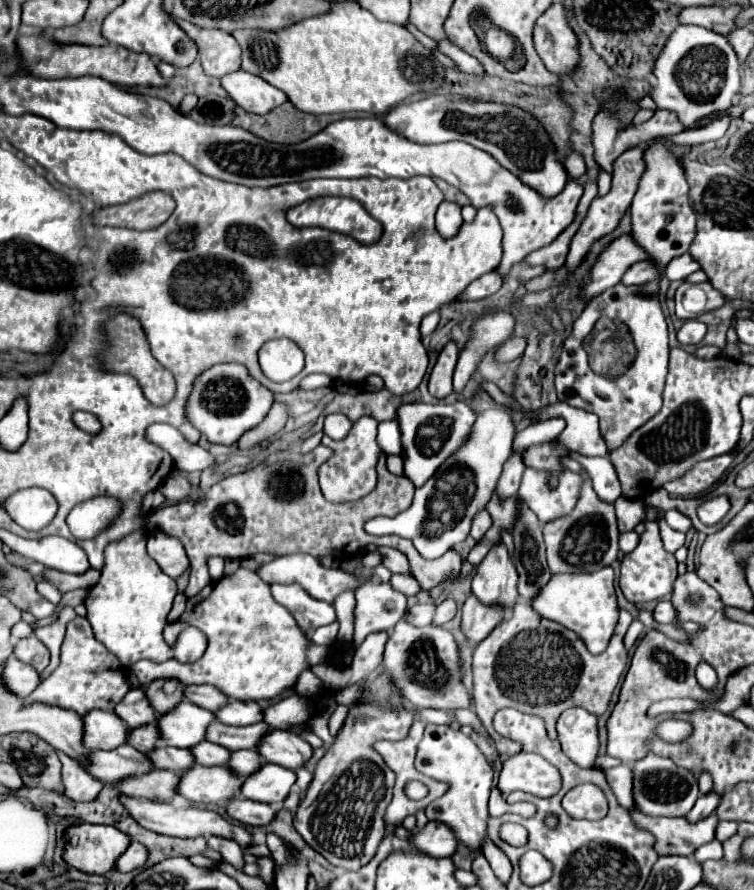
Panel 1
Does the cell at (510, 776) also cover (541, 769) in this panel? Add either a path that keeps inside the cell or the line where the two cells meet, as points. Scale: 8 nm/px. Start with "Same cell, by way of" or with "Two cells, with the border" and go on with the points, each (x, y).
Same cell, by way of (525, 769)

